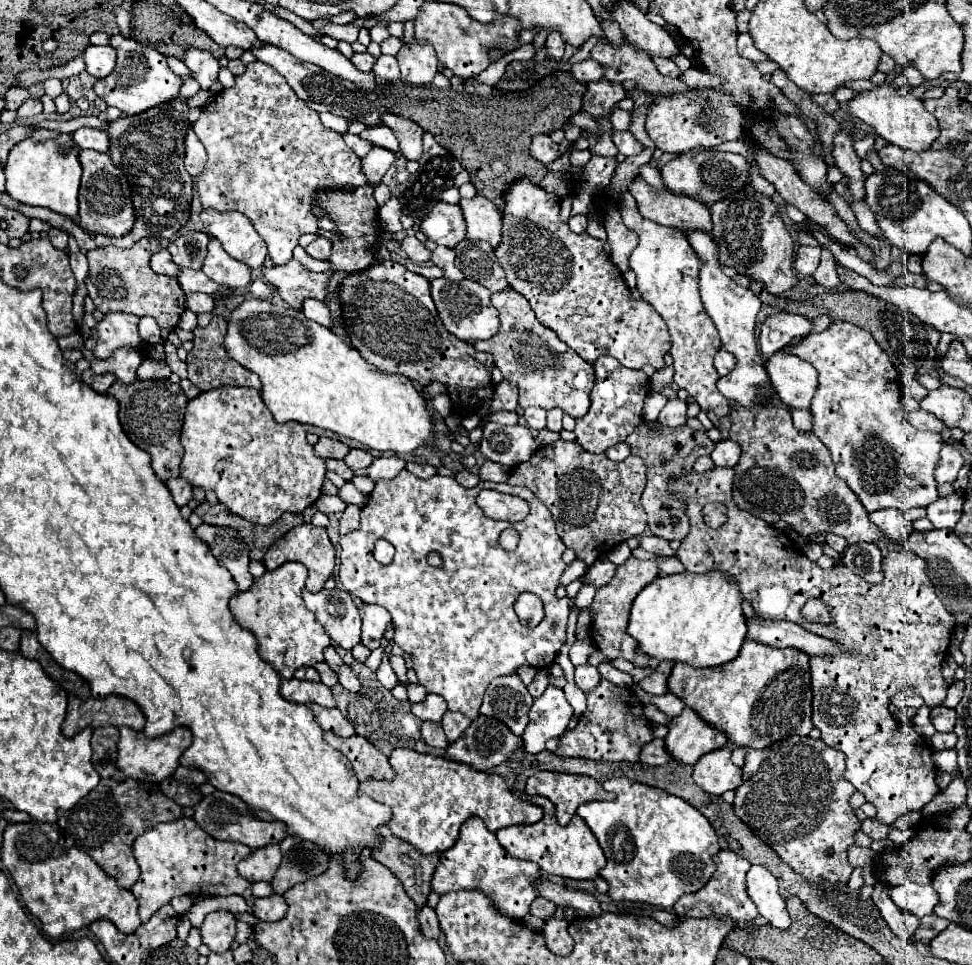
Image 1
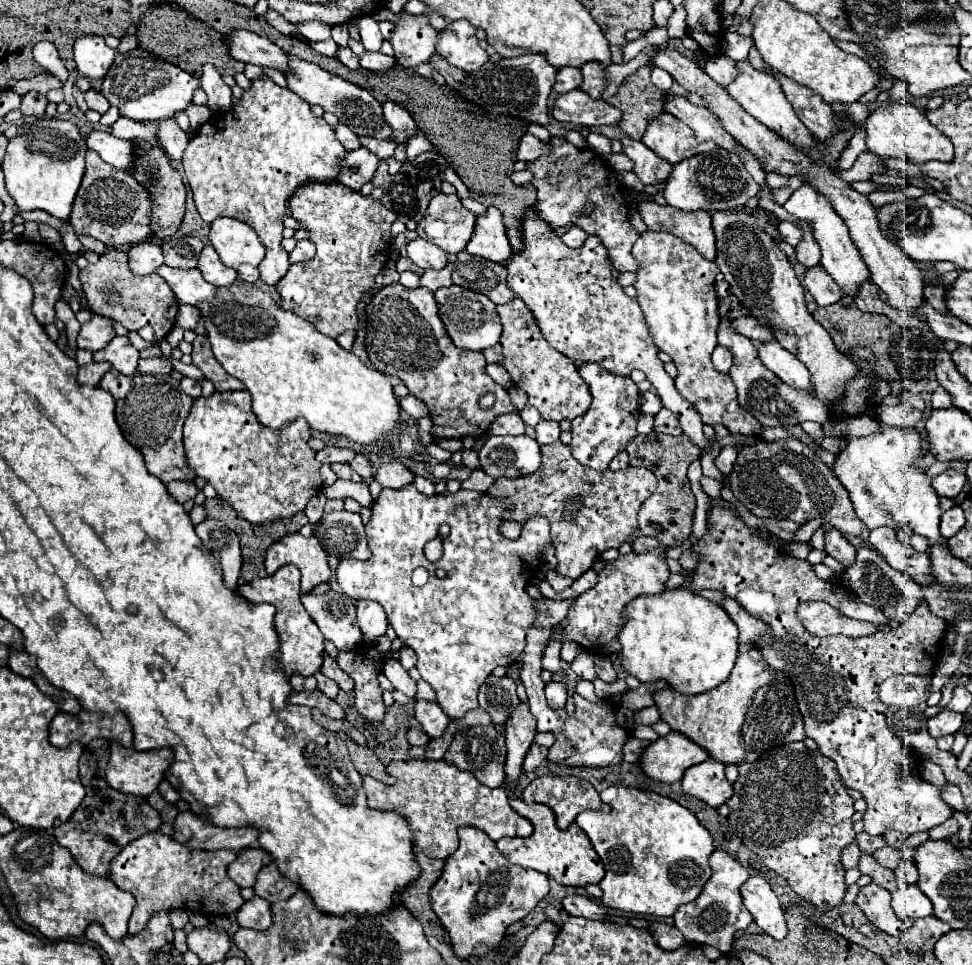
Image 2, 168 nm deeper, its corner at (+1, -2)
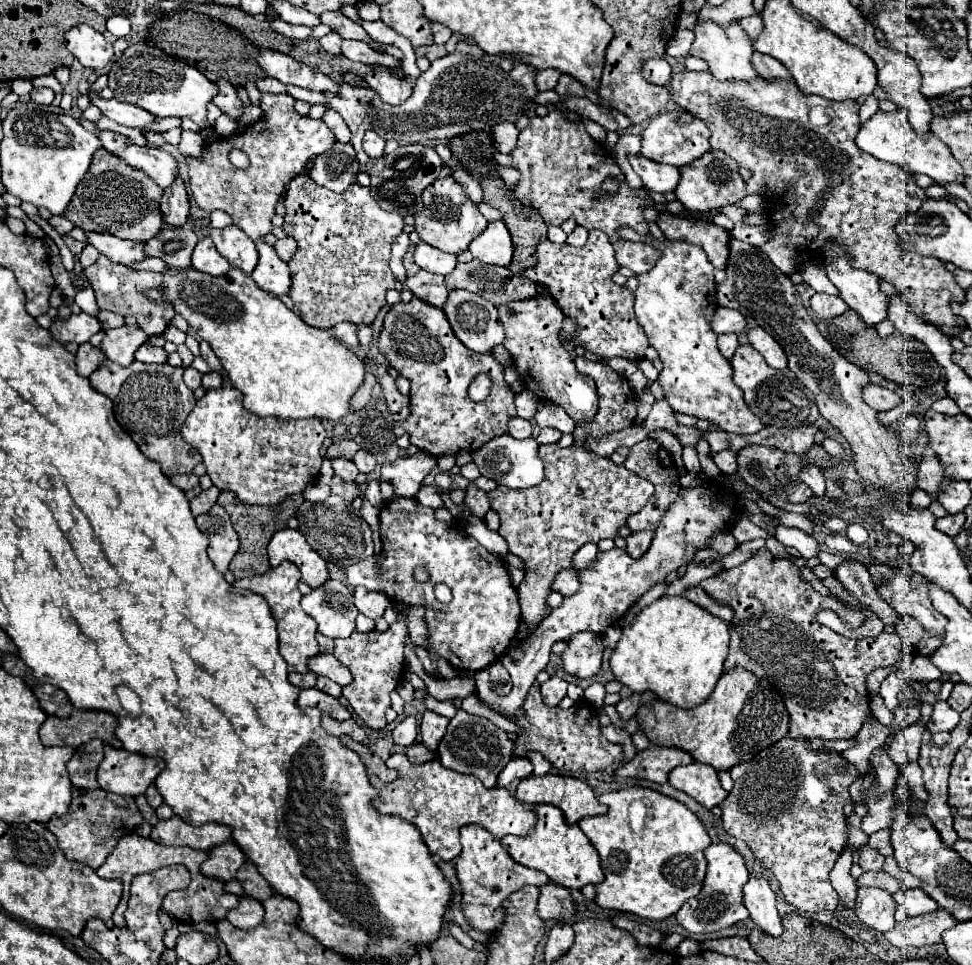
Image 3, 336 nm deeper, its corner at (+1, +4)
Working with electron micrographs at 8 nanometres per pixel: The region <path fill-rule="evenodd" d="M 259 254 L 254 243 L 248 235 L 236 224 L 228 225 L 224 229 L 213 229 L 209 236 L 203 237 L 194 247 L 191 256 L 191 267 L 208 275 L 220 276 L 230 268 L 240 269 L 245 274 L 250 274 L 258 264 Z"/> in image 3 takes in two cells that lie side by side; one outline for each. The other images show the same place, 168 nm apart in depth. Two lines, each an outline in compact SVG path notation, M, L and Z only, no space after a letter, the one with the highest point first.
M228 225L222 230L211 228L209 236L231 268L240 269L245 274L254 271L259 260L256 244L238 225Z
M210 236L200 239L194 247L191 267L213 276L220 276L231 268L229 262L215 249Z

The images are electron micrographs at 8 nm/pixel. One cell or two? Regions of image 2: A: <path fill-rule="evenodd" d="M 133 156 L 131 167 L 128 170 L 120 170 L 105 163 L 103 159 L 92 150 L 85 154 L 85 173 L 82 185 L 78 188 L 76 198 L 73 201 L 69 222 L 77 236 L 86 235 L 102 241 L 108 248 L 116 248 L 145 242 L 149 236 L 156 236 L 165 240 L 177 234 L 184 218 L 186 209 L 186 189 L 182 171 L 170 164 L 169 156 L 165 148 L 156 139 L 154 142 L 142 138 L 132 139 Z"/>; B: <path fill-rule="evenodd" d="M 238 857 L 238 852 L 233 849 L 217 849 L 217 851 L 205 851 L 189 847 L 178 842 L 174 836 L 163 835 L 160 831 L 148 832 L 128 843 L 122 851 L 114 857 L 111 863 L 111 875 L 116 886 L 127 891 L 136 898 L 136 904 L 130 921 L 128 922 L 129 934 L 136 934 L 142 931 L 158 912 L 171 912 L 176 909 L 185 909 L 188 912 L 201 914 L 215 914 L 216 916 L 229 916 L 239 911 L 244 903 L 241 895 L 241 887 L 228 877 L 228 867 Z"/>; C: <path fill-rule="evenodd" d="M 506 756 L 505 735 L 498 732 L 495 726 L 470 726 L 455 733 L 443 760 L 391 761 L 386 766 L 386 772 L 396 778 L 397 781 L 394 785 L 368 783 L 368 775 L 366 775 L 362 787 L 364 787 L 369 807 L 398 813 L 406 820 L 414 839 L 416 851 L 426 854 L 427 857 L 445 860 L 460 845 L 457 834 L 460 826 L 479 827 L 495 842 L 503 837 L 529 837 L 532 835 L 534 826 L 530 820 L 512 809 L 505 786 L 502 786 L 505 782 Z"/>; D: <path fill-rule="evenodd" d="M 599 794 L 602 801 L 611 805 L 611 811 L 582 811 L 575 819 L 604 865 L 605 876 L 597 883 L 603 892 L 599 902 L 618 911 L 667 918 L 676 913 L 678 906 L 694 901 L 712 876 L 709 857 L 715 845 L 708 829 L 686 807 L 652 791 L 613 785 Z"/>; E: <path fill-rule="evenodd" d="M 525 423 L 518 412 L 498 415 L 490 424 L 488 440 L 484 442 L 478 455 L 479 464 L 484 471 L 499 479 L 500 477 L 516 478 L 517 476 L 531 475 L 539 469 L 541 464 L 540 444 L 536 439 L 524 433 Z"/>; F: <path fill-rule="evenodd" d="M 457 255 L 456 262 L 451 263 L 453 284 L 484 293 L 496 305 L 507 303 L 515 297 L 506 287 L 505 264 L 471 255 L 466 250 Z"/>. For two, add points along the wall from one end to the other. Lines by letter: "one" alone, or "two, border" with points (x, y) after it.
A: two, border (127, 170), (148, 195), (150, 201), (148, 226), (151, 234)
B: one
C: two, border (442, 760), (457, 768), (468, 770), (481, 782), (490, 787), (501, 786)
D: one
E: two, border (524, 434), (506, 435), (489, 436)
F: one

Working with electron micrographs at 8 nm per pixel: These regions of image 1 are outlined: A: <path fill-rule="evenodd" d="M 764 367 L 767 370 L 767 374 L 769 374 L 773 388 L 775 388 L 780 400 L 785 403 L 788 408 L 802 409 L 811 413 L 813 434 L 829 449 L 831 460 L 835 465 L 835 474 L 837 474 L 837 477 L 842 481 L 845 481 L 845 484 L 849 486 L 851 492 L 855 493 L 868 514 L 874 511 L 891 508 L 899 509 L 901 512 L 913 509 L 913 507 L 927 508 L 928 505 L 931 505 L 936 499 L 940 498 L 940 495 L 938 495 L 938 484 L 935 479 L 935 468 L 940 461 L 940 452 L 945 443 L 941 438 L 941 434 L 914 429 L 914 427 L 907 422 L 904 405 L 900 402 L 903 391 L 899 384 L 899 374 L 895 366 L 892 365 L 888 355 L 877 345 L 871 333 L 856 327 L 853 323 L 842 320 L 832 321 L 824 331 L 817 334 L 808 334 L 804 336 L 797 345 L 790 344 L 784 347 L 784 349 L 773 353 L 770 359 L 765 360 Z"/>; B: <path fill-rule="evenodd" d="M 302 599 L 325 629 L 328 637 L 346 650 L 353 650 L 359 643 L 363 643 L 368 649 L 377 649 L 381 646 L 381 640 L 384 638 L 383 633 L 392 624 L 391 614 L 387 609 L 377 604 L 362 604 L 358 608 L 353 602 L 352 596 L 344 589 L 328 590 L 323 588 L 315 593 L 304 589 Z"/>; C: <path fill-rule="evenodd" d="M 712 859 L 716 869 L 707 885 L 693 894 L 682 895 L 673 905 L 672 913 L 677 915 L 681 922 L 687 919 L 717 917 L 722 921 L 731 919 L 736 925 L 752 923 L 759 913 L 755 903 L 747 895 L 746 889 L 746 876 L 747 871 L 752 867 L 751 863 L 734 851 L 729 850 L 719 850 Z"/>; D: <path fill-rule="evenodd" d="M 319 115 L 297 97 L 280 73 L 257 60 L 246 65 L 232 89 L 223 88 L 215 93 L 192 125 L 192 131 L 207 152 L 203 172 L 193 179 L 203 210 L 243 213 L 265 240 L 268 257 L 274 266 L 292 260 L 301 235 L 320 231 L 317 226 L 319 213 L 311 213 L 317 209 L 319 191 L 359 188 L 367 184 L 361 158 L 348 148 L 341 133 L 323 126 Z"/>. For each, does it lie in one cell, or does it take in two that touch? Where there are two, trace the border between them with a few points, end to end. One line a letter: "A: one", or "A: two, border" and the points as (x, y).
A: two, border (783, 349), (803, 358), (816, 371), (818, 384), (810, 401), (809, 411)
B: two, border (358, 608), (361, 622), (360, 642)
C: one
D: one

